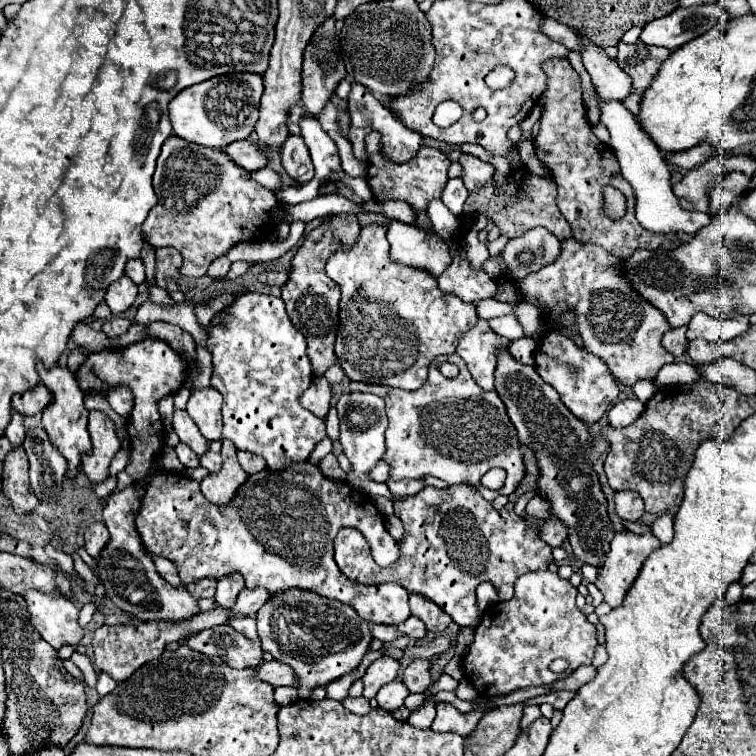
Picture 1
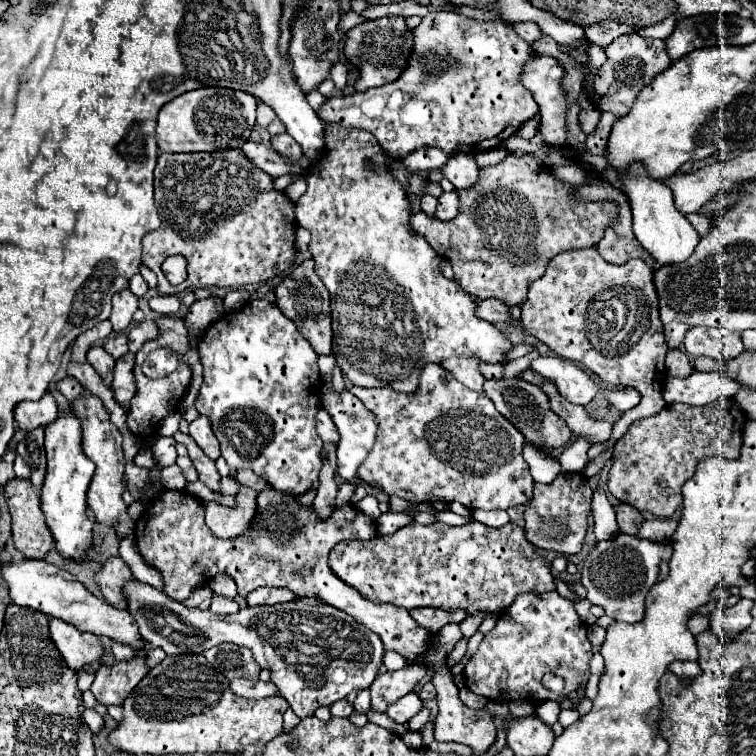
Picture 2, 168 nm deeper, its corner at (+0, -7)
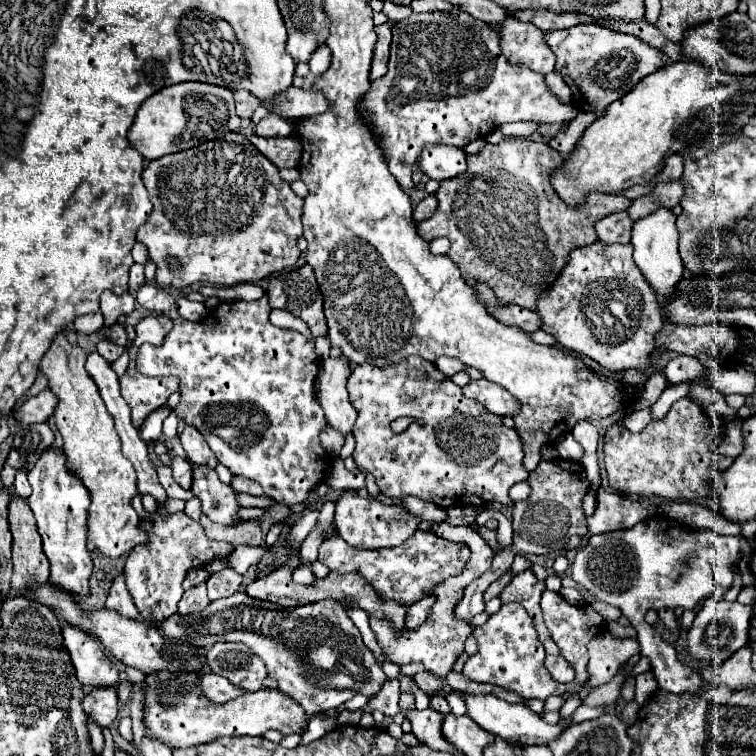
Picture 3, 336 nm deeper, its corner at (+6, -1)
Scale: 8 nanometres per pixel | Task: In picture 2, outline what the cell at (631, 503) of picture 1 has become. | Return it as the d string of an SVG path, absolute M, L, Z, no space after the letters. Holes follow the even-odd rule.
M618 504L614 506L614 510L616 510L616 520L620 524L620 532L638 534L638 528L644 522L644 516L630 504Z

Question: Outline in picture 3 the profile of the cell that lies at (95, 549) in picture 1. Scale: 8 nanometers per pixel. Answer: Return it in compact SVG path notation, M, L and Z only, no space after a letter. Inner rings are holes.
M124 576L114 580L110 594L108 594L108 600L106 600L106 608L114 610L120 616L130 618L130 620L138 618L138 610L136 610L136 606L132 606L132 596L128 594L128 588L124 586Z

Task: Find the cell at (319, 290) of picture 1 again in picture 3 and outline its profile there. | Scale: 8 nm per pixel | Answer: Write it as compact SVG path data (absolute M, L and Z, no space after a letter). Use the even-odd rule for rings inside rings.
M306 264L298 270L290 270L272 278L266 292L272 308L288 310L294 316L302 318L312 330L312 336L328 334L322 310L322 294L318 290L312 266Z

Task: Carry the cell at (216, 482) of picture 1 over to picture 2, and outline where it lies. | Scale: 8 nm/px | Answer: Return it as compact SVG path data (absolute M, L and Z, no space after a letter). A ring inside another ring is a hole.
M238 484L236 504L224 506L220 502L204 500L206 510L206 524L218 538L234 538L250 526L250 520L256 512L256 492L252 488L246 488L244 484Z

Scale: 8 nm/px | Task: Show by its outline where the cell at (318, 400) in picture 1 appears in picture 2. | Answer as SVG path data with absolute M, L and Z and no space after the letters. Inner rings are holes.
M320 406L316 412L316 428L318 428L318 434L324 442L338 442L336 426L334 426L334 422L324 406Z

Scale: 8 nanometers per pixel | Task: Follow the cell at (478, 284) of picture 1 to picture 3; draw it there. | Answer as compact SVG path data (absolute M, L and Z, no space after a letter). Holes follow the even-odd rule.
M498 306L498 308L488 308L488 312L496 316L496 320L500 320L502 324L516 326L524 332L536 332L542 326L542 320L538 314L524 310L520 306Z

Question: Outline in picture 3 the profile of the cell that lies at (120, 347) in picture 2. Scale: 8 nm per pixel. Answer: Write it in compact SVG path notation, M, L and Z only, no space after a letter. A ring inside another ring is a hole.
M104 340L98 342L98 354L100 354L106 362L114 362L114 360L118 360L118 358L122 356L122 352L124 352L124 348L116 346L114 342L104 342Z

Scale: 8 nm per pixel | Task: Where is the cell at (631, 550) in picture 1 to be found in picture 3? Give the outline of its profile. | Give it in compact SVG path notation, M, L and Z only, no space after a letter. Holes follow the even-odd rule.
M648 518L644 522L638 522L630 530L592 536L588 546L584 546L576 554L570 574L598 600L620 608L630 624L638 630L638 642L642 648L640 654L650 658L660 688L674 694L704 694L704 682L692 682L694 670L684 666L678 660L674 646L664 642L658 632L644 622L644 614L648 610L678 606L694 610L694 606L706 596L722 598L732 586L732 568L738 562L738 552L740 542L736 536L724 536L714 530L696 530L686 524L682 526L676 520L668 522L660 518Z

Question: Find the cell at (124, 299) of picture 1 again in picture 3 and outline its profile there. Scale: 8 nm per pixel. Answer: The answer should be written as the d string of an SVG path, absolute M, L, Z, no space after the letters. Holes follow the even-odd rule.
M104 292L100 298L100 312L104 316L104 326L112 326L118 322L120 316L128 316L134 310L134 296L130 292L126 294L112 294L112 292Z

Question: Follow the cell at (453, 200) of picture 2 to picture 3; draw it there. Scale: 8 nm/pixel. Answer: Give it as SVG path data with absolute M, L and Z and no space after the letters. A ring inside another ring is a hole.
M426 196L414 210L412 210L412 222L414 226L418 226L422 220L430 218L436 212L436 198L434 196Z

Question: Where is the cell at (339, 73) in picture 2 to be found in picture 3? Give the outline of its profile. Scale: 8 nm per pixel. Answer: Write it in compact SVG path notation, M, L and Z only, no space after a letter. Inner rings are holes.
M320 44L310 56L310 72L318 76L328 68L328 64L330 64L330 50L326 44Z

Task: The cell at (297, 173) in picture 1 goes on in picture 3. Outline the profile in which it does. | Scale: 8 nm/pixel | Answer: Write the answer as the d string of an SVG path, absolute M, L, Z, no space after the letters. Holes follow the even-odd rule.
M268 114L256 124L258 136L290 136L292 134L292 122L286 118L280 118L276 114Z

